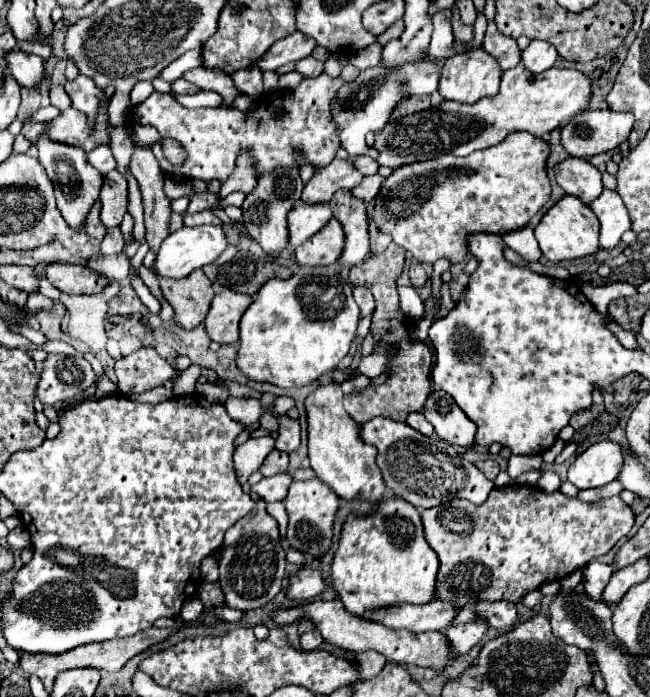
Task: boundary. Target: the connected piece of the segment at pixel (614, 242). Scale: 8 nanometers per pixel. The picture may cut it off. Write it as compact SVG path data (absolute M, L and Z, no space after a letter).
M603 189L603 193L589 205L591 211L597 215L601 223L601 235L599 235L599 245L603 249L613 249L619 245L621 235L629 231L631 221L629 213L619 197L617 191Z

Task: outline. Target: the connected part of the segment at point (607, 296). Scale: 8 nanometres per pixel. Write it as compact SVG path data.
M611 283L605 287L591 287L591 285L583 285L581 291L583 295L599 309L599 311L607 311L607 305L618 298L627 298L633 296L633 285L629 283Z

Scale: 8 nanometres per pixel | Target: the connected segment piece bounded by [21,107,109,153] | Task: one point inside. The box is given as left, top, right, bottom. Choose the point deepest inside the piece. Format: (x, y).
(71, 128)

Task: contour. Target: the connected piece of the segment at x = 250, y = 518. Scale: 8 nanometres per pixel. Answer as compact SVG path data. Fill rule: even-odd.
M257 499L255 507L227 529L219 557L219 585L225 603L237 611L259 609L267 605L281 589L285 579L285 549L277 521L265 511L265 501Z

